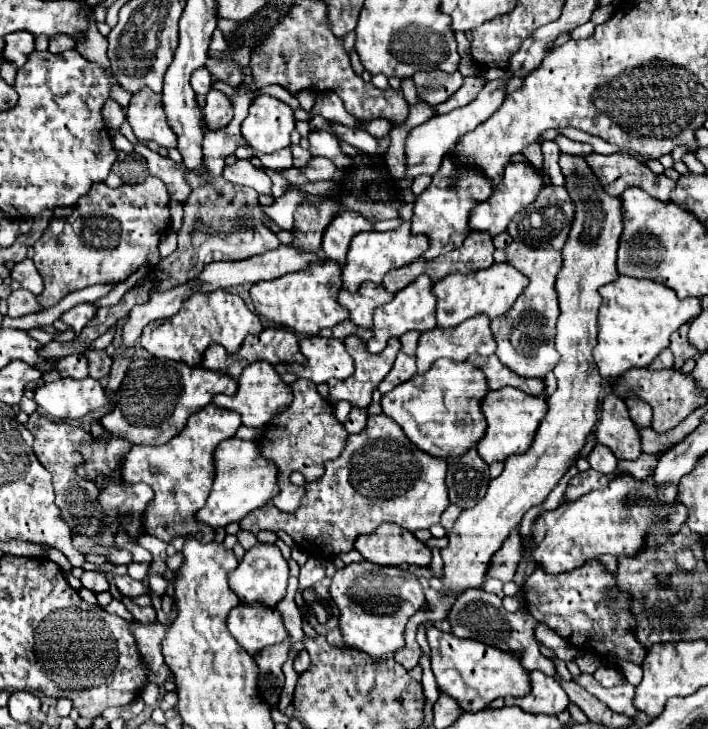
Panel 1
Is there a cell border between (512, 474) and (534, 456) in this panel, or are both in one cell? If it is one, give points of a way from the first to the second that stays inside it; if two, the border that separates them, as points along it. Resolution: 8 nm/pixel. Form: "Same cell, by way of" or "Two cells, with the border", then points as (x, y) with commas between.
Same cell, by way of (523, 464)

